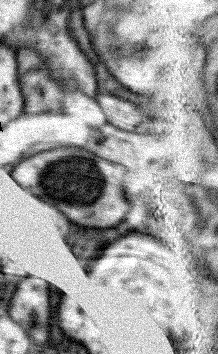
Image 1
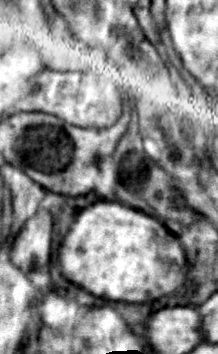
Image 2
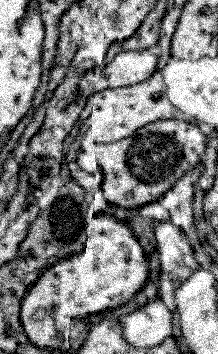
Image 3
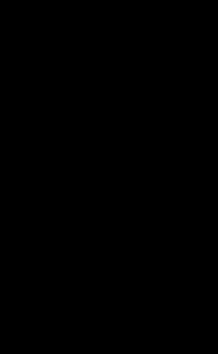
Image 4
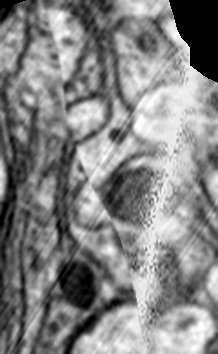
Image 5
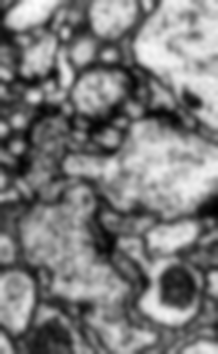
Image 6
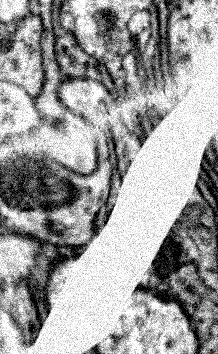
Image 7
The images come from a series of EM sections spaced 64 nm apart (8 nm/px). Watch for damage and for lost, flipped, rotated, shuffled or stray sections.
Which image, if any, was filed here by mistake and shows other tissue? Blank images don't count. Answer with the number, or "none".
6

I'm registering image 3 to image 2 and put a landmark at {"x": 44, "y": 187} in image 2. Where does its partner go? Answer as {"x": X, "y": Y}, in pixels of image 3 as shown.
{"x": 160, "y": 195}

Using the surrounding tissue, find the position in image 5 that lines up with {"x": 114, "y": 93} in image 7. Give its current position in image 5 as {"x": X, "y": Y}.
{"x": 65, "y": 158}

